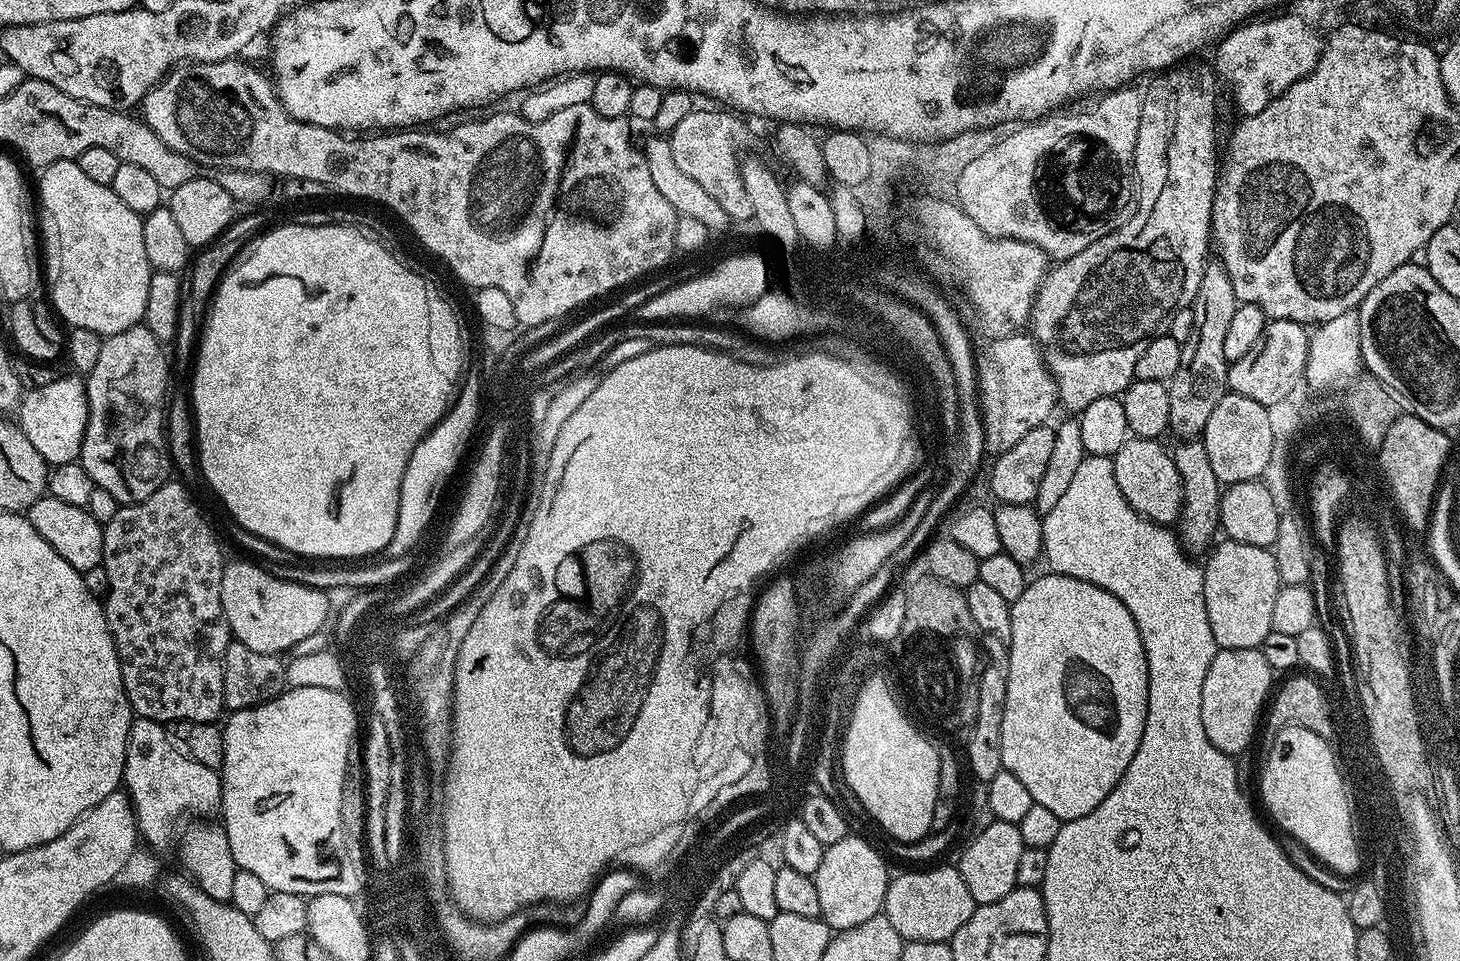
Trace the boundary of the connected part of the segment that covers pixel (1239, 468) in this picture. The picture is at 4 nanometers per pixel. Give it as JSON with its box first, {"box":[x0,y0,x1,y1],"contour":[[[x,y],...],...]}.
{"box":[1202,391,1274,485],"contour":[[[1231,391],[1224,395],[1218,406],[1214,406],[1204,427],[1202,439],[1206,455],[1210,457],[1210,466],[1214,469],[1214,478],[1218,478],[1221,485],[1259,480],[1269,471],[1267,462],[1270,461],[1274,435],[1270,430],[1267,412],[1268,406]]]}

